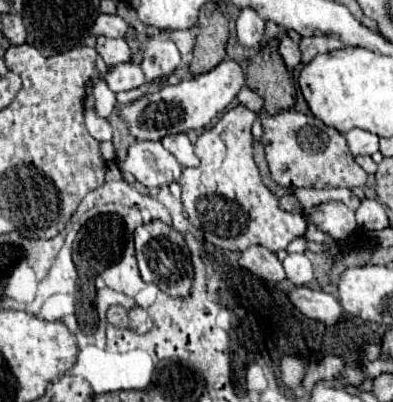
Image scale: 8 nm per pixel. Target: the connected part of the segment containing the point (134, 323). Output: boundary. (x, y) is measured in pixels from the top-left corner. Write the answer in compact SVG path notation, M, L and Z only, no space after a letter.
M138 305L132 307L130 309L130 329L138 331L138 333L146 333L146 331L150 331L150 327L152 327L152 321L150 321L146 309L142 309Z

